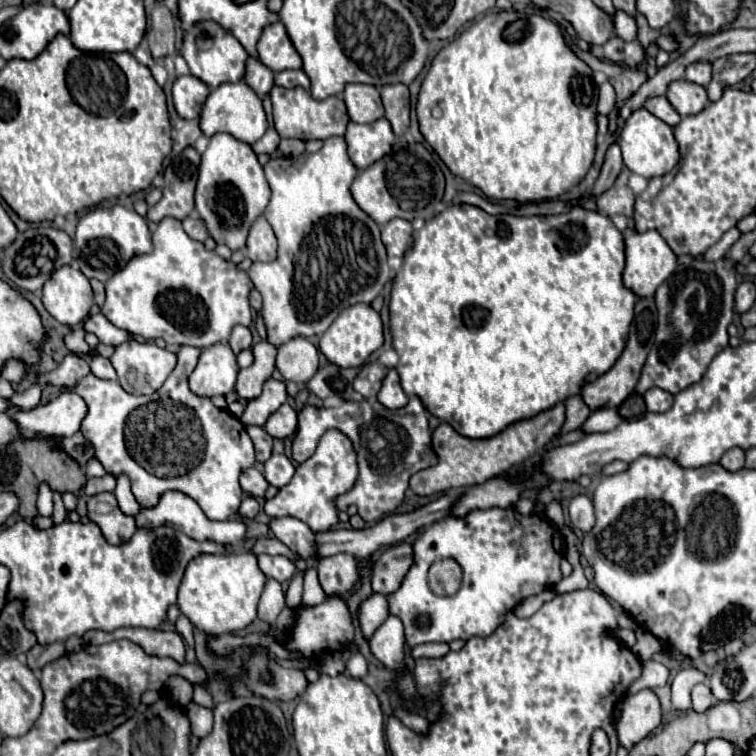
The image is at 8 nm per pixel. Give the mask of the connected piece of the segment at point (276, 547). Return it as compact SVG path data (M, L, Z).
M258 538L256 542L254 542L254 546L252 546L252 552L254 554L284 554L284 556L288 556L290 560L296 560L298 558L298 554L294 554L292 550L288 550L282 542L278 542L276 538Z

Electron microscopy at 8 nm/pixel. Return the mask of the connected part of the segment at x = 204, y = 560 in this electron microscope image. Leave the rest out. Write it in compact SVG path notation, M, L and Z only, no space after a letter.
M250 552L238 554L200 554L184 572L178 608L180 612L206 634L230 634L244 630L256 620L256 604L264 590L266 574L258 568L256 556Z

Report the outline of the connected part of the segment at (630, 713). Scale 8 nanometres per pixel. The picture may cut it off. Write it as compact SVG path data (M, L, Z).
M644 688L636 694L626 696L622 706L620 722L616 724L618 740L622 746L632 748L636 742L646 738L662 722L662 706L654 690Z

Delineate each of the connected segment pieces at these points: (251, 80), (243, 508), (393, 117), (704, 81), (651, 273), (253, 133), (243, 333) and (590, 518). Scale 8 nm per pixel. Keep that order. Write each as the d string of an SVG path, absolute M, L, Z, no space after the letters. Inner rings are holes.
M248 58L246 60L246 76L242 78L262 100L268 96L268 92L274 86L274 74L268 70L258 58Z
M246 496L240 504L240 510L238 510L240 518L254 518L256 512L258 512L258 502L252 496Z
M392 84L392 86L382 86L380 96L384 102L386 118L392 124L392 130L396 136L400 136L410 122L410 94L404 84Z
M694 62L686 68L686 76L684 80L688 82L694 82L694 84L700 84L700 86L708 86L710 84L710 64L700 64L700 62Z
M624 230L624 244L626 244L626 268L624 268L624 286L632 290L638 298L652 298L656 288L672 274L676 268L676 256L672 254L670 246L656 230L648 230L638 234L636 230Z
M220 84L216 90L210 92L210 96L204 102L202 114L200 114L200 130L206 138L212 138L212 134L232 134L234 138L240 138L240 142L248 142L252 146L256 140L260 140L266 132L266 114L262 108L262 100L244 84Z
M236 326L232 330L232 334L230 334L228 344L230 344L230 348L232 348L234 354L238 354L240 350L250 348L252 346L252 334L250 334L250 330L246 326Z
M578 494L572 498L570 502L570 520L572 526L578 530L592 530L594 526L594 508L592 508L592 500L584 494Z

